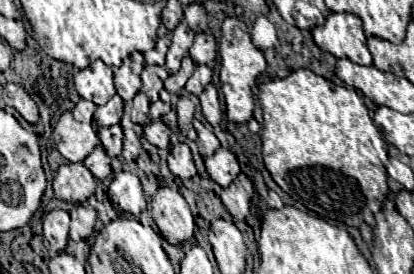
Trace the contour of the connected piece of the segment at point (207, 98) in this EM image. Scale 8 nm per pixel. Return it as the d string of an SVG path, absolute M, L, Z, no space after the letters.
M209 83L205 87L205 91L199 95L199 101L201 101L201 109L203 109L205 119L211 125L217 125L221 121L223 113L221 113L221 105L219 105L219 93L217 93L217 89L215 89L213 83Z

